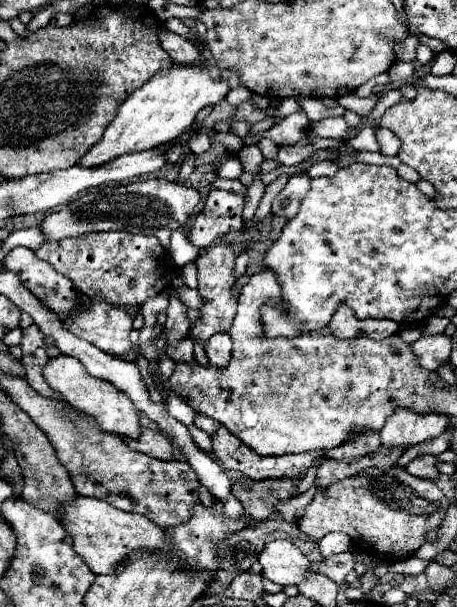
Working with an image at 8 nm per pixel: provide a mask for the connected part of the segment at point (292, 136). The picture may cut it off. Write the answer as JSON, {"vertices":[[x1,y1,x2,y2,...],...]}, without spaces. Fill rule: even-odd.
{"vertices":[[297,111,289,117,285,117,279,125,275,125,269,131,261,132,255,136,248,136,244,139,245,145,257,144,261,138,271,137,277,145,295,145,305,133,307,133,309,119,303,111]]}

